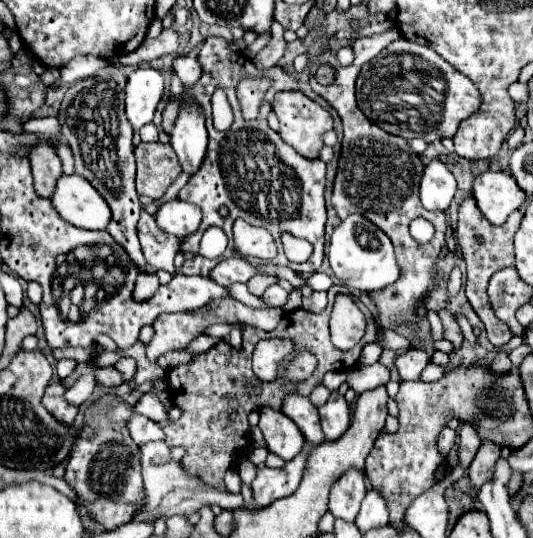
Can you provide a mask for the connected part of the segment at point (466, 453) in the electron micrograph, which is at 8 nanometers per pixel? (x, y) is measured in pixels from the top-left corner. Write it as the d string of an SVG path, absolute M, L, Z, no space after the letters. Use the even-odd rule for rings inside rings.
M472 421L464 423L462 429L460 429L460 453L458 453L462 467L468 469L468 465L472 463L478 447L480 447L480 443L482 441L480 441L480 435L478 435L478 427Z

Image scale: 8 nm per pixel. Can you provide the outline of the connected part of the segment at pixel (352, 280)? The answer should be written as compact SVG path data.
M360 213L346 217L332 233L328 259L334 275L342 285L348 285L358 291L378 291L398 279L398 265L394 259L394 249L390 237L370 221L366 221Z

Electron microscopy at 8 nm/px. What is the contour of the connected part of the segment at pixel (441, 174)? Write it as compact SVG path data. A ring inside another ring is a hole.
M432 159L424 167L420 181L420 201L428 211L446 211L456 193L456 179L440 159Z

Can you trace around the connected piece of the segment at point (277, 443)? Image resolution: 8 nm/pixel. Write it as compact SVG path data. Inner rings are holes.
M268 405L260 407L258 427L268 443L268 451L280 455L284 461L290 461L302 451L304 435L296 429L296 425L292 425L292 421L288 421L288 417L284 417L282 411Z

